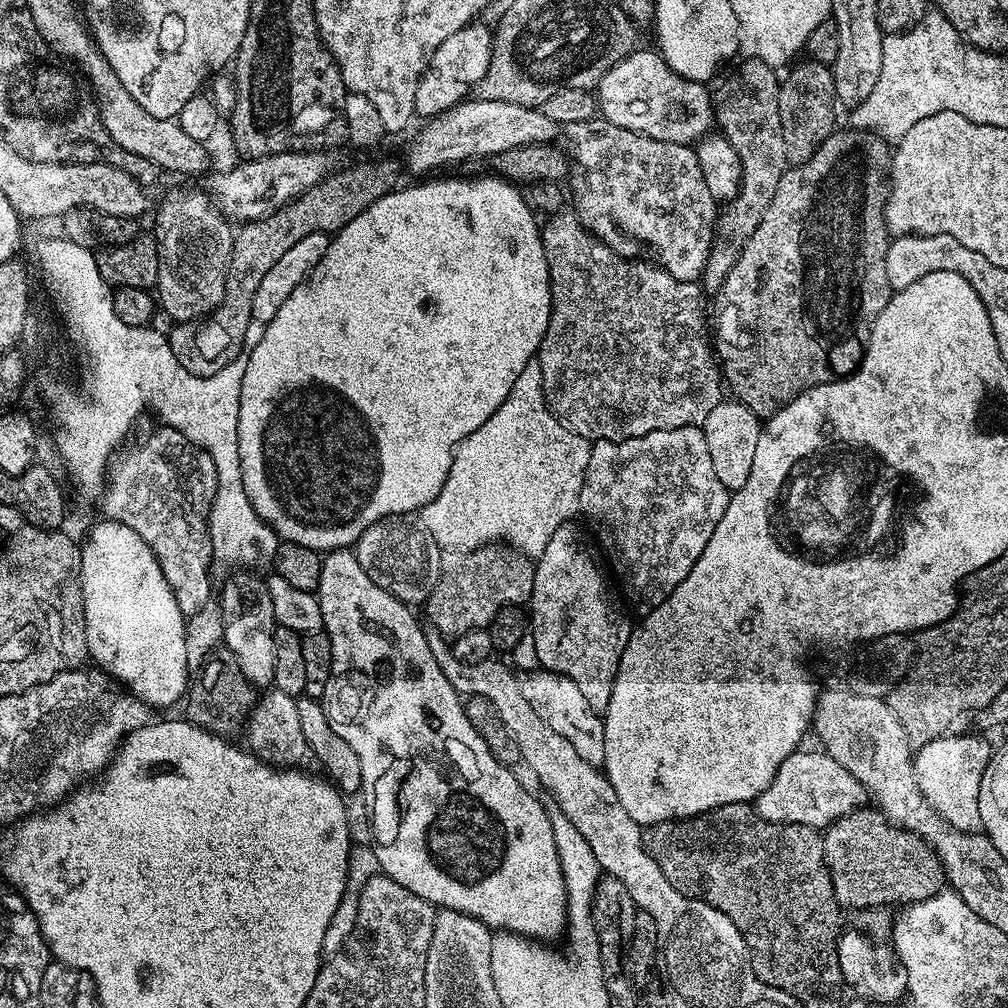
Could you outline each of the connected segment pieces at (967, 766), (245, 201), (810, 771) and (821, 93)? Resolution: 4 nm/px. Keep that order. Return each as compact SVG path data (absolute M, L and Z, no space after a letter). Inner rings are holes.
M942 735L915 749L916 781L930 806L934 806L936 813L950 822L950 826L963 832L979 832L982 829L982 810L978 810L978 790L994 748L980 736L952 735Z
M275 150L269 156L263 154L255 158L245 159L244 164L237 168L232 168L216 184L216 196L220 199L219 211L223 213L229 221L240 220L261 220L270 214L274 214L278 209L285 208L292 200L297 200L306 190L318 186L333 171L332 160L324 152L300 152L304 150Z
M815 750L816 752L804 751L791 752L778 766L772 781L756 796L754 800L755 815L764 823L805 824L811 828L822 830L838 818L849 816L851 812L855 812L857 808L865 803L865 790L858 782L858 778L854 778L854 774L850 774L850 770L838 766L838 762L834 762L834 758L830 758L827 752L823 750Z
M804 58L801 64L795 64L793 63L787 69L787 71L789 70L788 77L780 80L778 118L789 161L792 164L801 164L837 127L836 103L838 103L838 97L836 83L829 65L820 64L811 58Z

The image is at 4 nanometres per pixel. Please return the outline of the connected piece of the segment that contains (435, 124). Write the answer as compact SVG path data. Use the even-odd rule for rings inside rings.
M466 98L460 103L423 121L424 129L412 144L412 156L424 168L432 168L439 160L462 160L466 156L500 156L511 148L528 144L546 144L555 141L562 132L539 107L514 102L498 102ZM473 99L473 100L472 100Z

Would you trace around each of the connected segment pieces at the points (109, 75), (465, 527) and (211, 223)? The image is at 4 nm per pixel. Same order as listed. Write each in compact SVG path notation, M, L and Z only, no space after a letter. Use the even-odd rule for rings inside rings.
M96 50L91 53L92 84L97 104L100 108L100 117L111 140L122 146L128 153L146 157L161 169L182 174L200 174L210 166L210 154L201 141L190 136L175 119L154 118L134 102L133 96L121 84L121 79L114 74L114 70L106 62L101 53Z
M530 363L526 370L518 372L518 382L514 382L510 394L506 394L506 402L456 447L446 482L440 493L419 509L419 523L442 550L457 548L460 552L472 552L495 540L509 540L524 551L521 553L525 557L539 557L540 552L546 550L546 542L550 542L554 530L579 513L580 491L591 453L589 441L575 436L550 411L544 400L540 365Z
M168 200L160 206L155 209L154 233L158 254L155 287L158 304L170 321L188 326L191 320L203 321L211 317L224 302L226 269L232 255L234 232L227 228L229 225L215 211L212 213L200 200Z

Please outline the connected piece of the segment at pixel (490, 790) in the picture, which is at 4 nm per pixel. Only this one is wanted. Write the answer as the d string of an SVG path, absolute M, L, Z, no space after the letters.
M337 548L329 551L328 556L323 557L318 568L318 601L322 618L324 619L323 631L327 632L332 643L332 672L328 675L328 681L324 687L322 703L324 714L330 730L346 742L346 746L358 758L358 766L361 770L360 783L363 795L368 795L368 812L372 815L372 838L378 862L379 871L388 876L398 886L406 886L410 894L416 894L427 904L440 910L459 912L471 916L473 920L481 920L484 927L489 930L503 930L508 934L515 934L521 938L531 938L536 942L548 942L555 936L565 935L568 924L568 895L564 885L564 875L560 869L558 850L554 842L554 830L552 829L552 816L547 812L526 789L520 785L520 780L515 776L513 769L506 764L500 764L494 754L482 742L482 738L470 726L470 718L464 713L464 700L461 693L446 682L438 662L434 662L434 654L430 654L430 646L426 642L424 628L416 622L415 616L405 601L394 598L382 586L378 586L362 570L355 551L348 548Z

